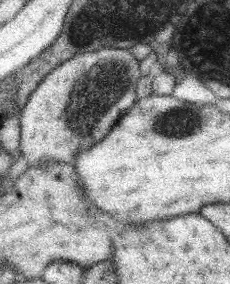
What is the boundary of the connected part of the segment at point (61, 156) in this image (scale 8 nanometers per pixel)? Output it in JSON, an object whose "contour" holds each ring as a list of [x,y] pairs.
{"contour":[[[104,47],[98,51],[82,51],[70,59],[56,65],[48,75],[36,85],[27,97],[19,115],[19,150],[28,166],[41,166],[46,162],[66,162],[73,165],[74,156],[79,151],[89,149],[110,131],[112,125],[126,114],[134,105],[136,83],[140,78],[140,69],[136,57],[130,49]]]}

